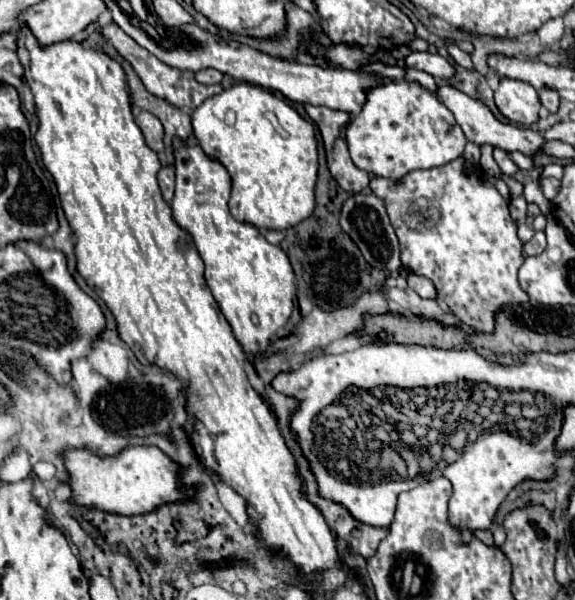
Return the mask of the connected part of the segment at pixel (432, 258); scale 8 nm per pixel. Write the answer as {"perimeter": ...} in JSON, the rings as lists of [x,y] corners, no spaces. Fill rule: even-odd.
{"perimeter":[[[458,157],[442,167],[410,171],[398,181],[384,181],[382,177],[376,177],[370,181],[370,189],[384,201],[392,227],[398,235],[402,267],[408,273],[430,279],[438,293],[436,299],[444,301],[460,321],[482,333],[492,333],[496,329],[494,317],[502,307],[528,301],[528,293],[518,283],[518,269],[524,263],[524,251],[516,233],[518,227],[510,217],[508,201],[496,187],[484,185],[484,177],[478,175],[464,157]],[[420,197],[428,201],[428,207],[416,205],[416,199]]]}

